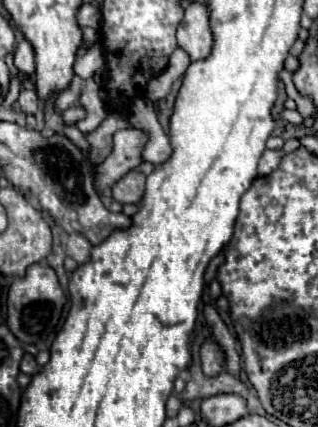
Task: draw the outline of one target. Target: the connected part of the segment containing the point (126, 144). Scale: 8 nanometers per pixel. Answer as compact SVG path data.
M121 129L115 133L113 141L113 151L111 155L95 167L95 189L103 193L105 189L111 189L125 173L135 169L141 159L143 145L147 143L147 133L141 129Z

